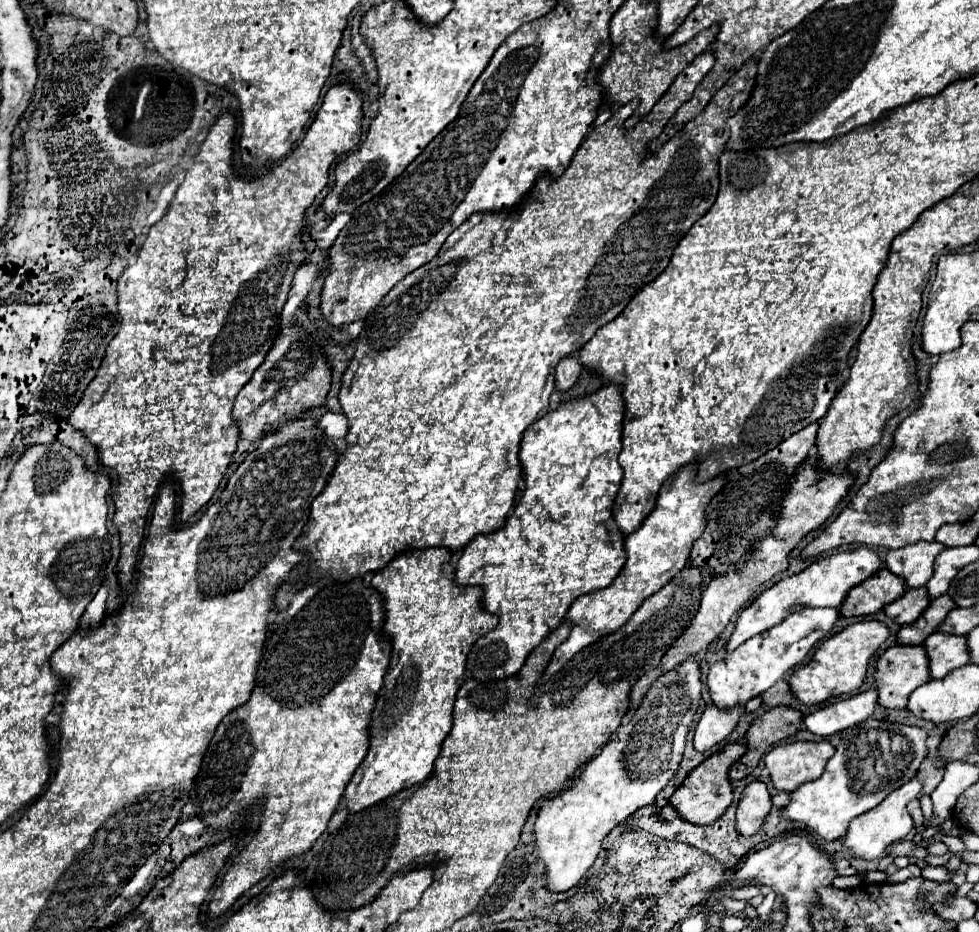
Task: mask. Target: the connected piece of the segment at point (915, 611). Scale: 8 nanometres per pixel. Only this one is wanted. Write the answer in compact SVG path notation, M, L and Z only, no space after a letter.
M912 588L902 598L888 604L884 608L884 612L888 618L892 618L894 622L904 626L904 624L914 624L914 620L918 620L918 616L922 616L922 612L928 606L930 606L928 590L926 588Z

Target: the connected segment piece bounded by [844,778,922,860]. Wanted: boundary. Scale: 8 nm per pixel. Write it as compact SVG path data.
M912 778L912 780L908 780L908 784L904 788L896 788L894 792L890 792L890 796L886 796L886 800L882 800L882 804L878 804L878 808L872 808L870 812L856 816L850 822L850 834L846 834L846 838L844 838L846 848L858 858L866 858L866 860L882 858L890 844L902 840L912 830L914 824L912 824L912 818L910 818L906 806L908 806L908 802L918 798L920 792L922 792L920 780Z

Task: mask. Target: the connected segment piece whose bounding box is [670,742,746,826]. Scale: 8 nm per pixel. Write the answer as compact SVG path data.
M734 742L734 744L726 744L722 750L710 754L704 762L700 762L684 780L682 786L678 786L678 790L672 794L670 804L678 810L678 814L698 826L708 826L714 824L724 810L732 804L732 782L728 778L730 766L746 752L746 746L742 742Z

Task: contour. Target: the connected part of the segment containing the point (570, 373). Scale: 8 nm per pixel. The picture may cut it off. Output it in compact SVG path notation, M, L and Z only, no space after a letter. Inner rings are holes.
M566 356L564 360L560 360L556 368L556 390L560 392L570 390L576 384L580 372L582 372L582 364L578 362L578 356Z

